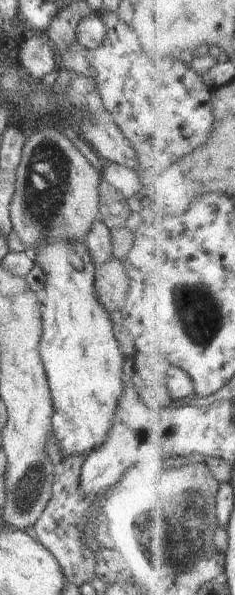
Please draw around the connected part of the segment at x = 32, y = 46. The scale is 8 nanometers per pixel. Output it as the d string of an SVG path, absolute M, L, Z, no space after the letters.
M45 34L28 35L17 53L19 63L34 79L42 79L58 67L57 53Z

